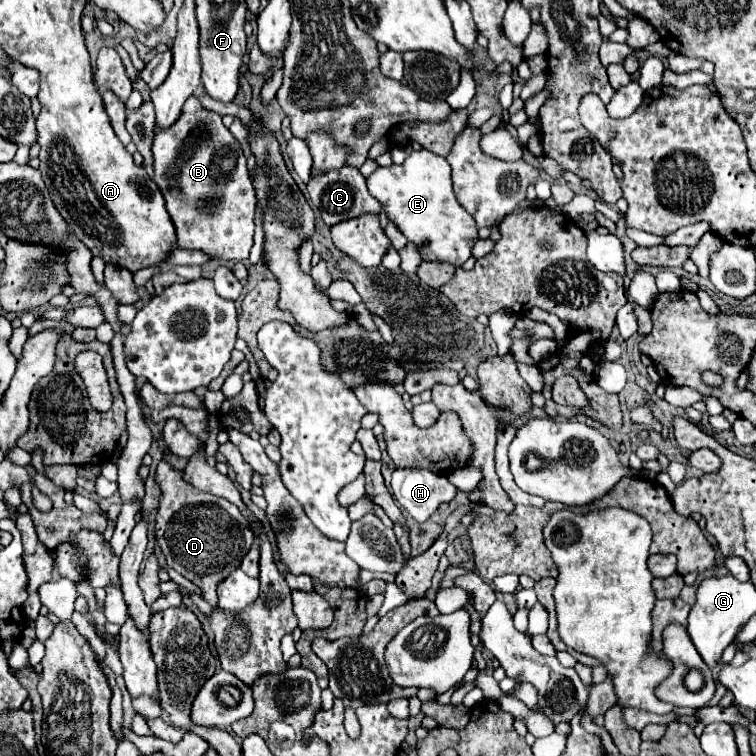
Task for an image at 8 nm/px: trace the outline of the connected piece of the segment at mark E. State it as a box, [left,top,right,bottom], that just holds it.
[368,149,478,265]

